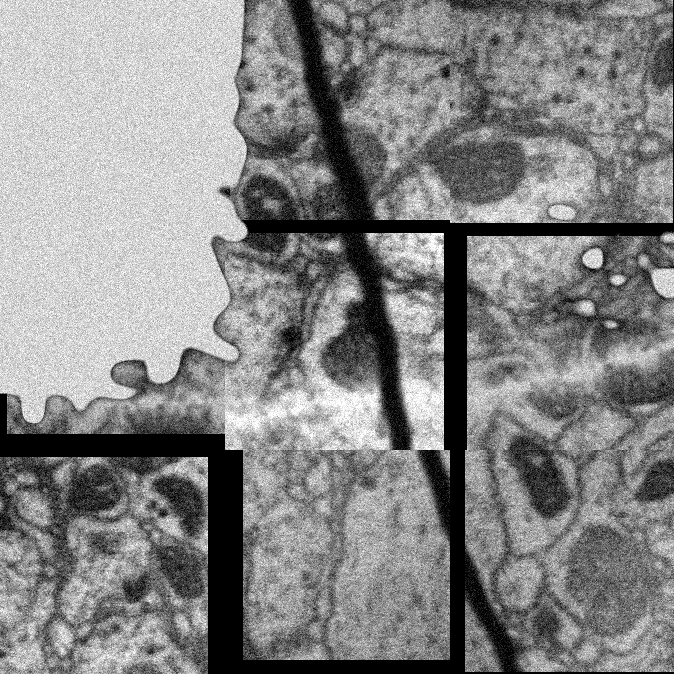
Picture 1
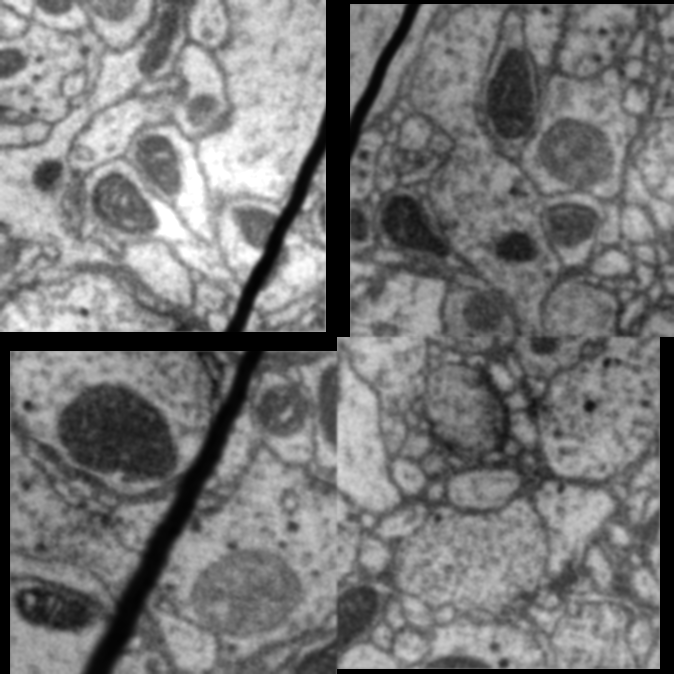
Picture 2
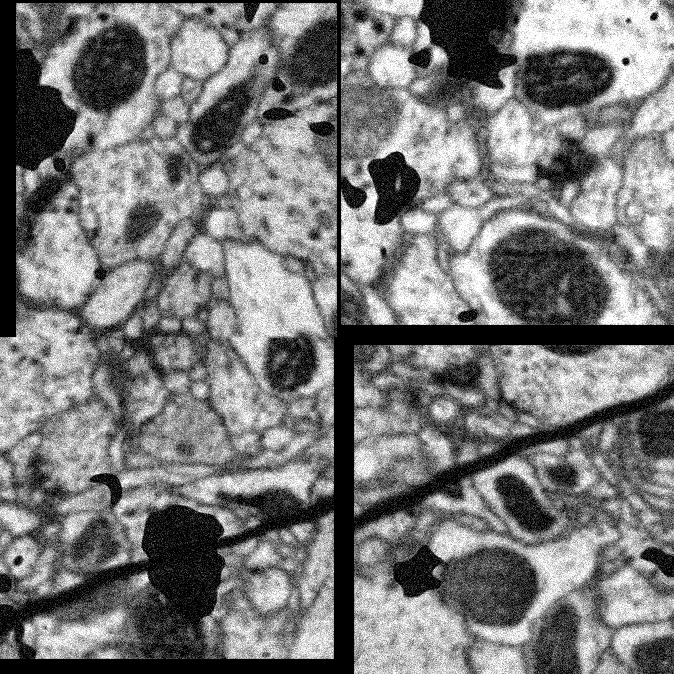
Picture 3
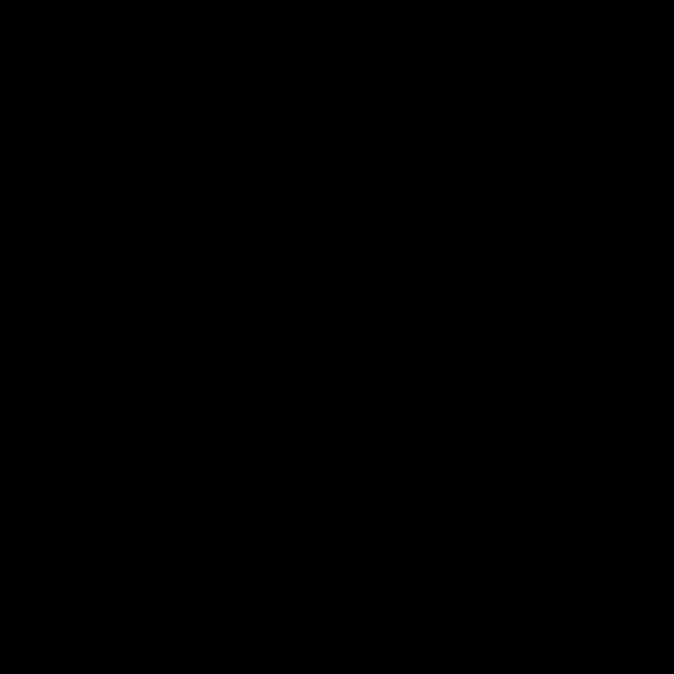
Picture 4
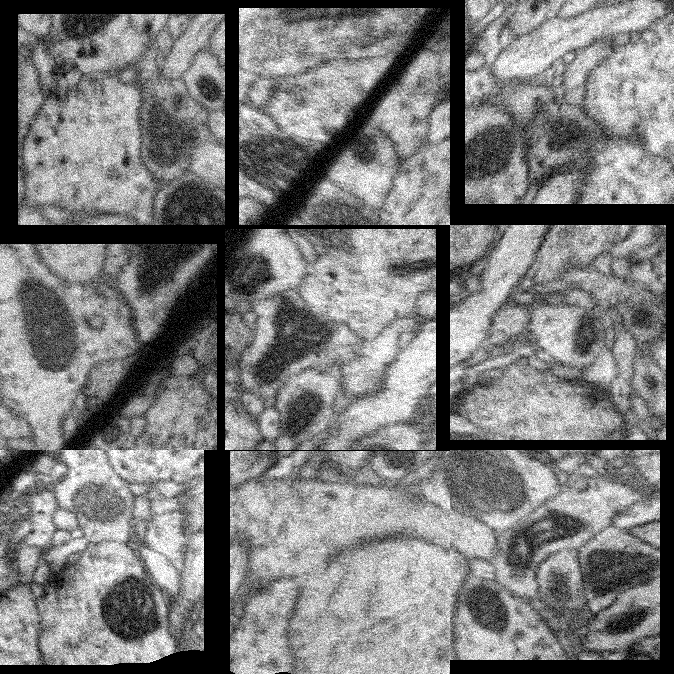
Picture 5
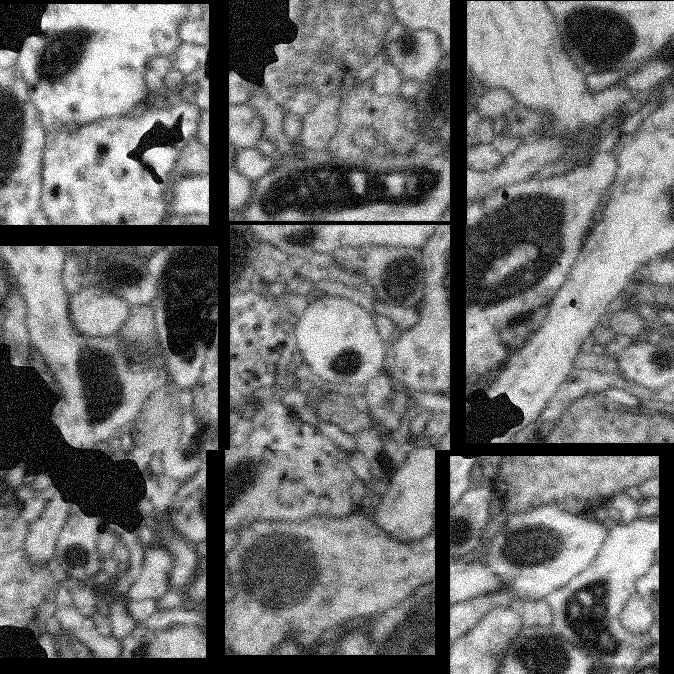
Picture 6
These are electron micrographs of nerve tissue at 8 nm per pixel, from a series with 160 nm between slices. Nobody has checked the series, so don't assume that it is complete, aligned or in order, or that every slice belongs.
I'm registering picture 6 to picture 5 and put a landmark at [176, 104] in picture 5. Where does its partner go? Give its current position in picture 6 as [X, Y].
[189, 144]

